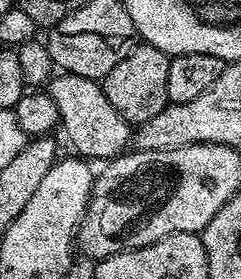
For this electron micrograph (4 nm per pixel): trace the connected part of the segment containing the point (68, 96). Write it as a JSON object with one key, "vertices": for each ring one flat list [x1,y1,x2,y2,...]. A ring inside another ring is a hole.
{"vertices":[[60,72,48,81,46,92,54,104,58,104,62,130,72,138,80,138,79,157,85,160,111,160,129,149,133,127,114,108,114,104,106,100,106,92,97,79]]}

